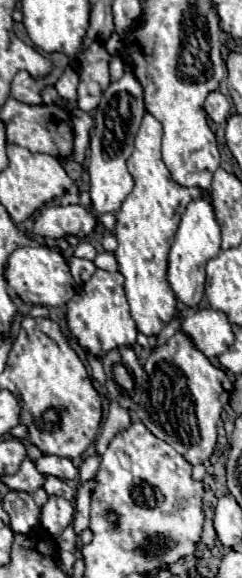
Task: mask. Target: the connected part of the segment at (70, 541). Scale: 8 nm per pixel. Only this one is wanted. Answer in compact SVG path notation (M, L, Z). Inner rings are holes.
M69 523L63 533L59 535L59 549L65 549L65 551L75 551L75 541L77 541L77 535L73 533L73 523Z

